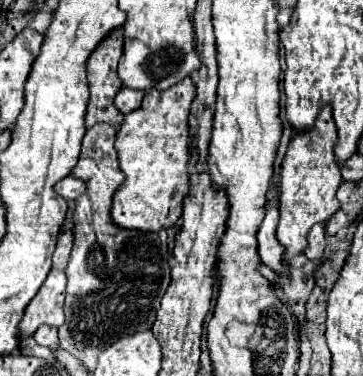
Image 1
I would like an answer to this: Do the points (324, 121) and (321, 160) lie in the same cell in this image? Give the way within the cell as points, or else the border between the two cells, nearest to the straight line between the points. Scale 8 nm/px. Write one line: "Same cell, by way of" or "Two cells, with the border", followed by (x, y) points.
Same cell, by way of (325, 142)

